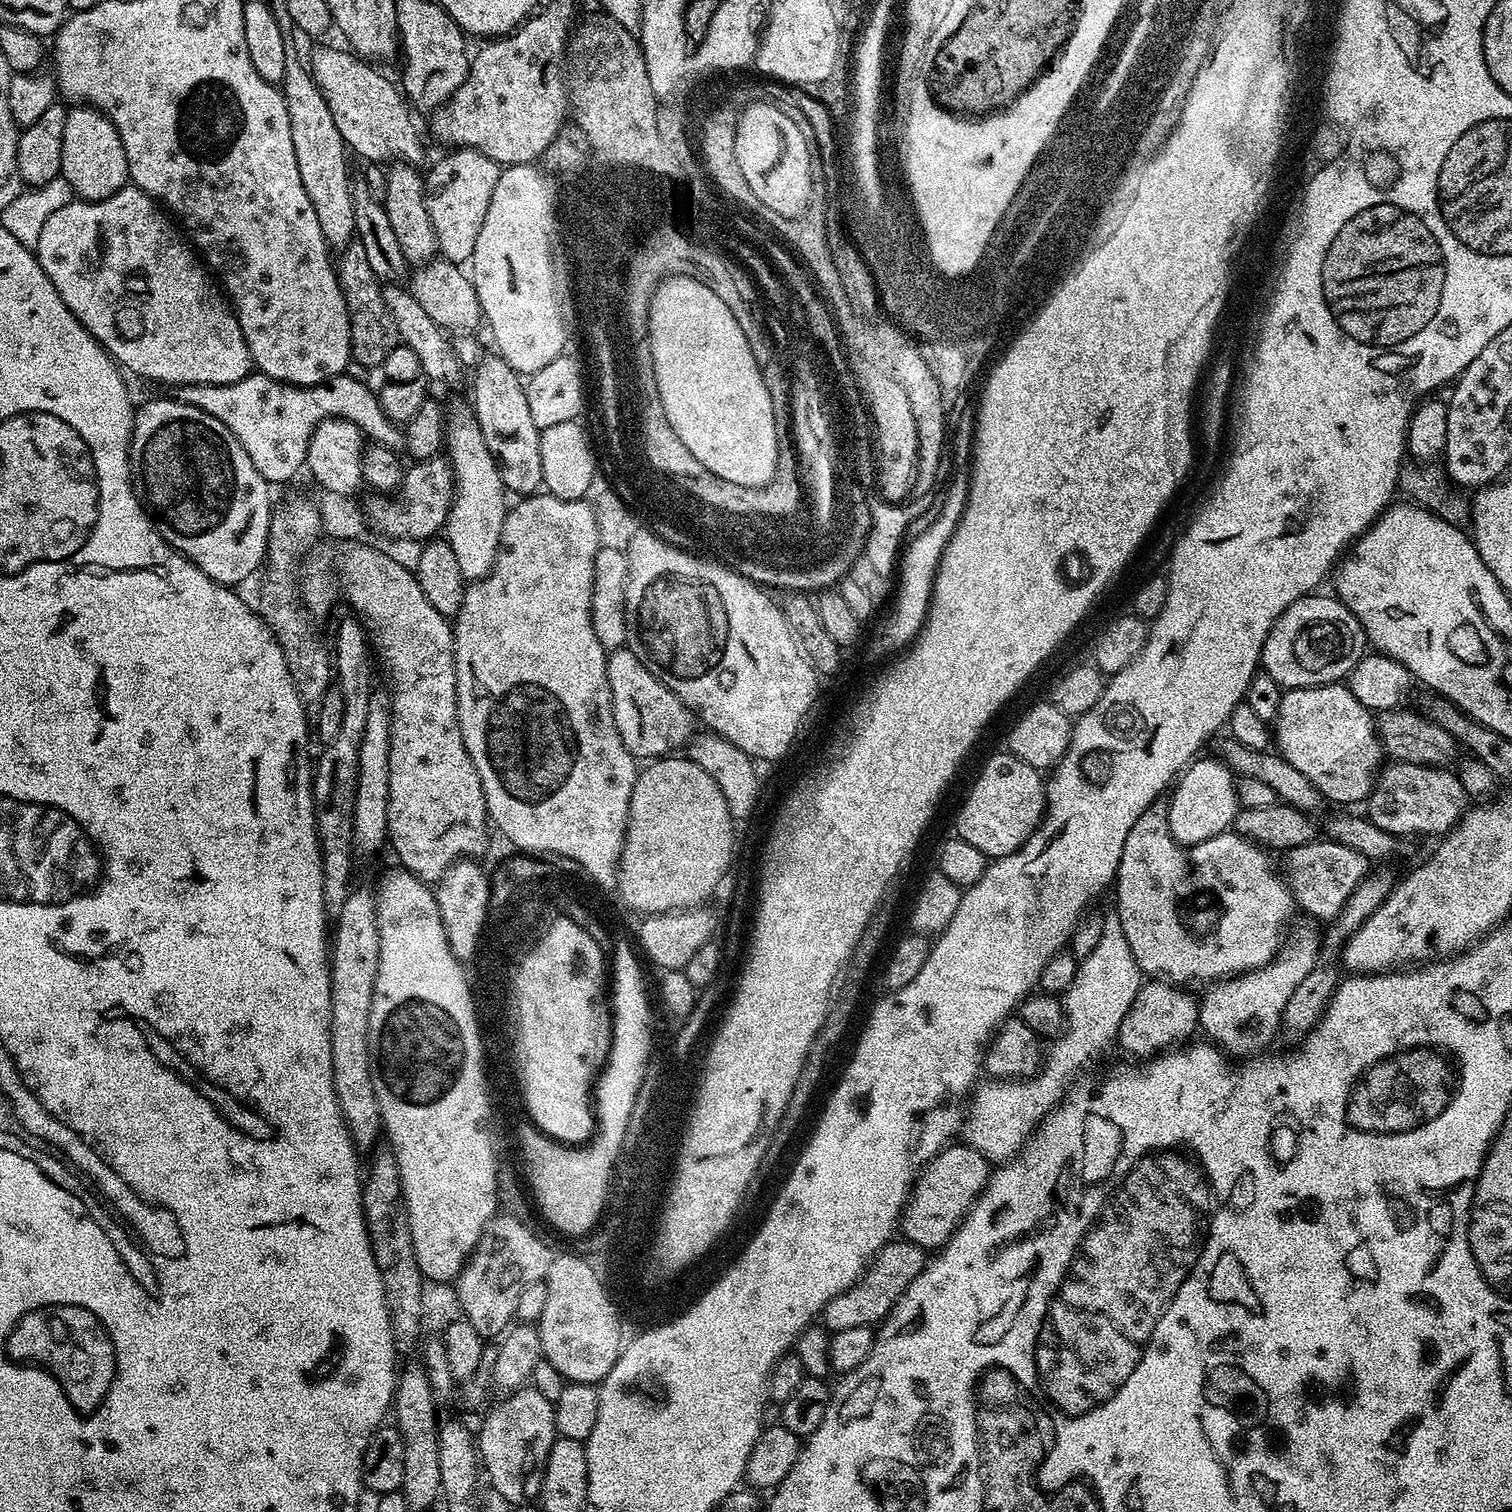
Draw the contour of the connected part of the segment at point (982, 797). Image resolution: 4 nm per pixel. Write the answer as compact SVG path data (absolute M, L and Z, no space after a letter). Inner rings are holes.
M996 752L975 773L968 795L961 802L959 825L954 830L970 846L989 858L999 858L1018 850L1040 824L1046 807L1046 780L1011 752Z

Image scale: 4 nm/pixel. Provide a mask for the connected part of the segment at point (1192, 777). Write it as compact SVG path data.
M1219 758L1212 760L1191 761L1179 773L1175 781L1176 789L1166 803L1168 829L1178 844L1197 844L1203 840L1217 839L1221 834L1233 827L1238 803L1236 798L1236 785L1234 773L1224 761Z

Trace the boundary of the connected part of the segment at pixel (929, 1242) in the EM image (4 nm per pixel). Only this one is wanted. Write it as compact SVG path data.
M963 1142L949 1143L916 1176L900 1214L899 1235L919 1248L939 1249L964 1219L965 1212L972 1207L973 1201L987 1184L989 1175L990 1161L978 1154L978 1150L969 1148Z

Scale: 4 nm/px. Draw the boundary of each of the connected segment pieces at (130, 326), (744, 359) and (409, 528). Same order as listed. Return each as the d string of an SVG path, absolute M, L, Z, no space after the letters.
M125 186L114 194L110 194L110 198L105 200L76 198L72 203L62 206L62 210L50 214L49 220L42 226L42 235L38 237L38 246L34 251L46 278L50 278L50 282L54 282L62 302L66 302L66 306L76 315L78 322L82 322L86 331L107 350L108 355L120 365L121 369L127 370L129 373L132 371L136 376L145 376L148 380L157 380L160 384L172 384L171 386L182 384L222 386L238 382L253 371L254 365L235 311L226 299L225 293L217 287L213 277L206 271L205 265L198 259L197 253L190 247L189 241L183 235L180 237L176 233L176 228L171 222L173 223L166 215L165 209L151 196L147 196L141 188Z
M678 275L665 277L651 289L647 305L646 347L651 352L656 352L656 376L660 376L660 392L664 392L664 408L668 408L668 416L672 416L672 424L676 424L676 432L680 432L684 444L688 444L688 448L692 448L691 451L696 452L694 458L697 463L708 464L708 468L728 473L733 480L758 482L758 479L765 477L767 471L772 468L773 446L767 433L770 418L767 409L768 395L766 395L759 368L754 363L754 356L751 354L752 348L746 343L747 333L739 333L734 330L733 322L727 317L726 310L722 310L722 305L703 288L701 282L692 277Z
M408 468L403 473L398 494L393 496L372 494L368 505L363 505L362 512L367 523L373 529L376 527L377 533L383 534L385 537L424 542L435 537L443 529L453 488L451 477L440 473L440 468L420 468L420 472L413 472L411 468Z

